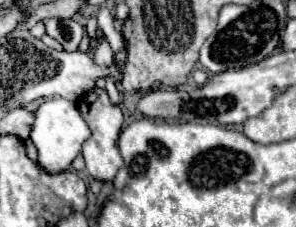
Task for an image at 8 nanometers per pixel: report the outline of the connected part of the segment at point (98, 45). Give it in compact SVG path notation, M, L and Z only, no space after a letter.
M93 40L91 42L91 48L93 48L93 60L97 64L111 64L111 58L113 58L113 50L109 48L109 44L105 40Z

